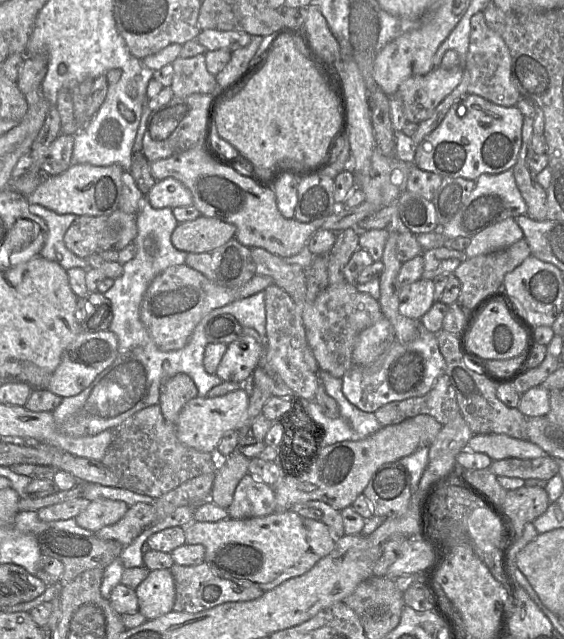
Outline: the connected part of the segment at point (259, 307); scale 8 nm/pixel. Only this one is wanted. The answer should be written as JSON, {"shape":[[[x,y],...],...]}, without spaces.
{"shape":[[[261,291],[249,297],[236,300],[225,306],[217,308],[218,313],[233,315],[242,326],[255,329],[266,347],[266,310],[265,292]]]}

